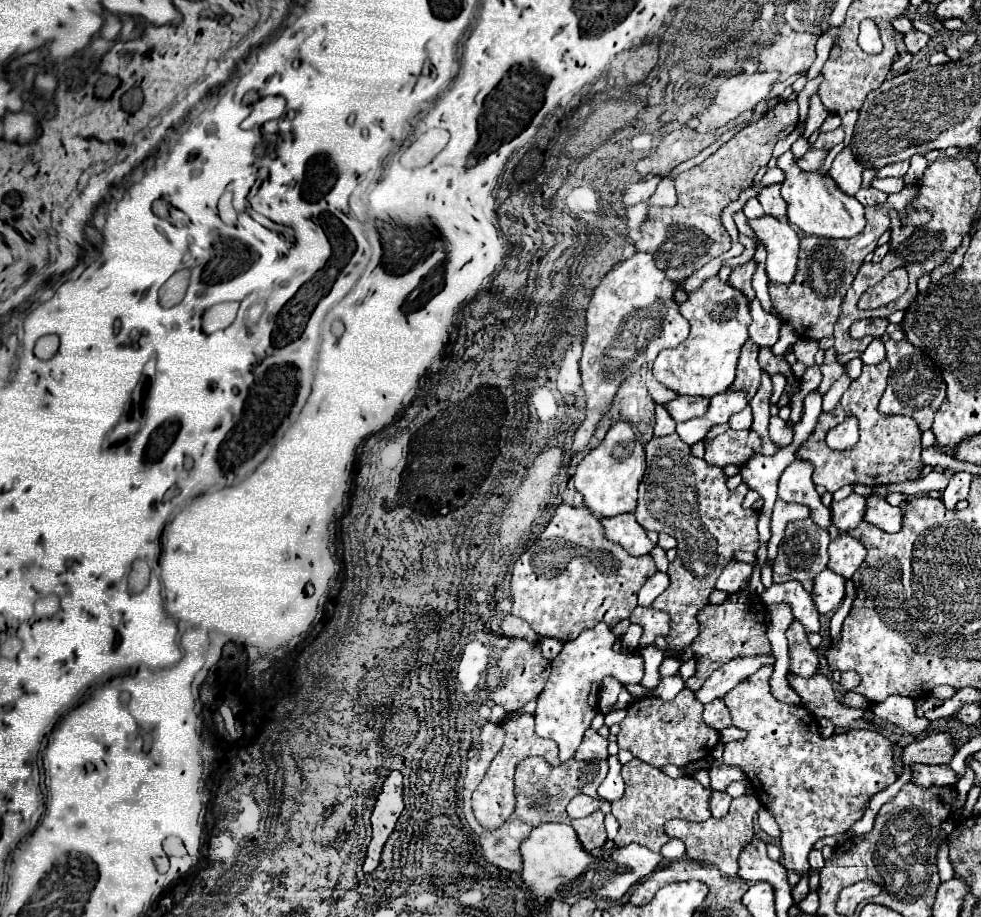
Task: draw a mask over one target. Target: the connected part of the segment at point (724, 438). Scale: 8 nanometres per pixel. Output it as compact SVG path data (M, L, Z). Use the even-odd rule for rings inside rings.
M727 430L713 440L705 440L705 456L707 464L725 468L729 464L743 466L751 456L759 452L759 436L753 430Z

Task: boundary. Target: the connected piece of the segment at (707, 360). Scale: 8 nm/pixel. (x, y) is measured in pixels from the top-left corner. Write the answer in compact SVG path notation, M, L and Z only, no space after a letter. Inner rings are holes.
M713 276L707 278L697 290L689 292L687 302L679 304L679 310L691 324L689 338L685 344L663 350L657 356L653 362L653 376L679 396L711 398L713 394L725 392L735 378L741 346L749 338L747 326L751 322L751 316L747 298L739 290Z

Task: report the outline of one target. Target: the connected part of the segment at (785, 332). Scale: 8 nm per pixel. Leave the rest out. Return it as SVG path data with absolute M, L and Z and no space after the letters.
M783 323L780 329L779 340L774 346L771 347L771 351L775 355L784 354L786 349L798 340L796 334L797 333L790 325L788 325L787 323Z

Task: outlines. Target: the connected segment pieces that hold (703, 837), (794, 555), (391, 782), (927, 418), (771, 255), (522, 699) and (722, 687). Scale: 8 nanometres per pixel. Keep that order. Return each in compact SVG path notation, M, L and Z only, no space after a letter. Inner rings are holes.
M739 796L731 802L731 808L727 816L715 820L709 818L705 822L687 822L687 820L669 820L665 822L665 834L669 838L679 838L685 842L685 854L691 860L697 860L701 864L711 864L719 868L725 876L737 878L737 856L743 850L743 846L749 842L753 832L753 816L761 808L761 802L755 796Z
M811 518L807 520L797 520L797 522L789 522L787 524L787 530L785 530L785 536L779 544L779 552L777 552L777 558L775 558L775 564L773 564L773 580L779 580L779 578L793 578L793 580L799 580L805 590L811 592L811 586L813 586L813 578L825 570L827 566L827 546L829 546L829 532L827 530L821 530L821 526L817 526Z
M399 770L389 772L389 776L383 780L381 790L375 798L375 806L371 812L371 828L373 836L367 846L367 856L363 860L363 872L371 874L381 860L381 850L389 838L389 834L395 828L395 822L399 814L403 812L403 776Z
M887 340L885 342L887 362L891 364L891 374L887 380L887 390L881 398L879 412L883 414L905 414L917 420L921 432L933 426L933 416L945 400L945 380L933 360L917 346L909 344L907 340Z
M761 216L757 220L747 220L747 222L755 232L757 244L763 244L767 250L767 260L765 260L767 278L777 284L793 282L797 270L799 240L801 240L797 228L773 216Z
M512 638L499 654L499 659L485 670L485 688L489 692L489 700L503 706L507 712L519 710L529 700L538 697L549 678L549 660L543 658L539 644L527 642L520 638Z
M769 654L769 656L753 656L753 658L735 658L735 660L727 662L725 666L721 666L719 670L715 670L715 674L711 674L703 682L703 686L695 692L695 698L701 704L707 704L707 702L711 702L715 698L723 698L731 688L735 688L747 676L757 672L761 666L773 664L773 662L775 662L773 654Z

